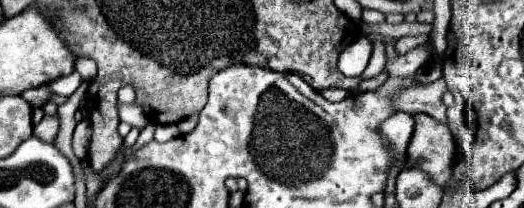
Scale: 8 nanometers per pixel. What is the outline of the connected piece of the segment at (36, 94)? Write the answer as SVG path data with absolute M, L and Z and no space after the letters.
M47 85L28 89L21 94L33 108L43 107L48 102L51 95L52 92Z

